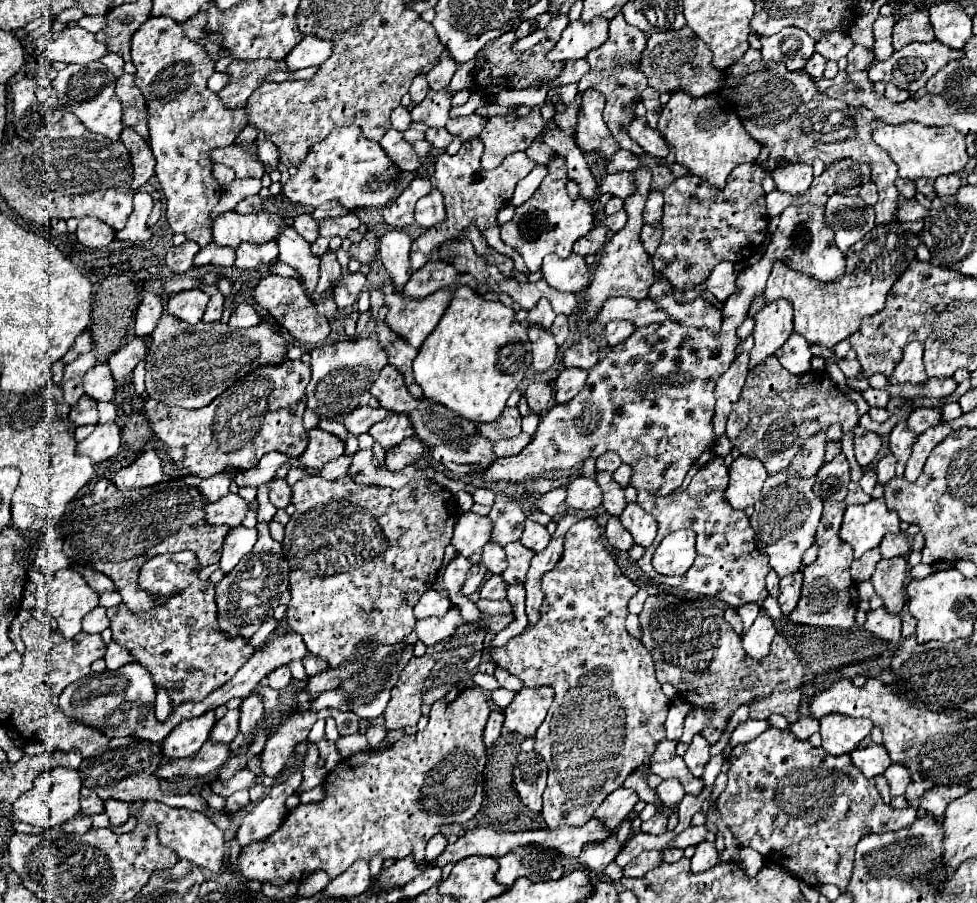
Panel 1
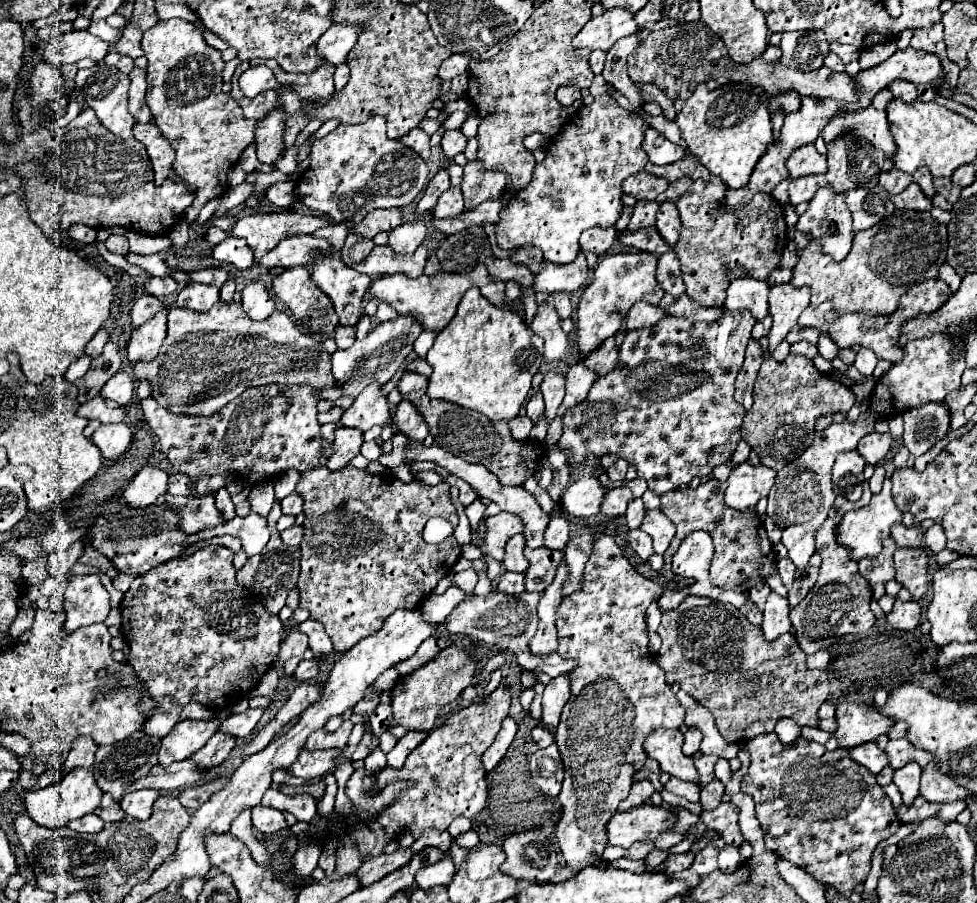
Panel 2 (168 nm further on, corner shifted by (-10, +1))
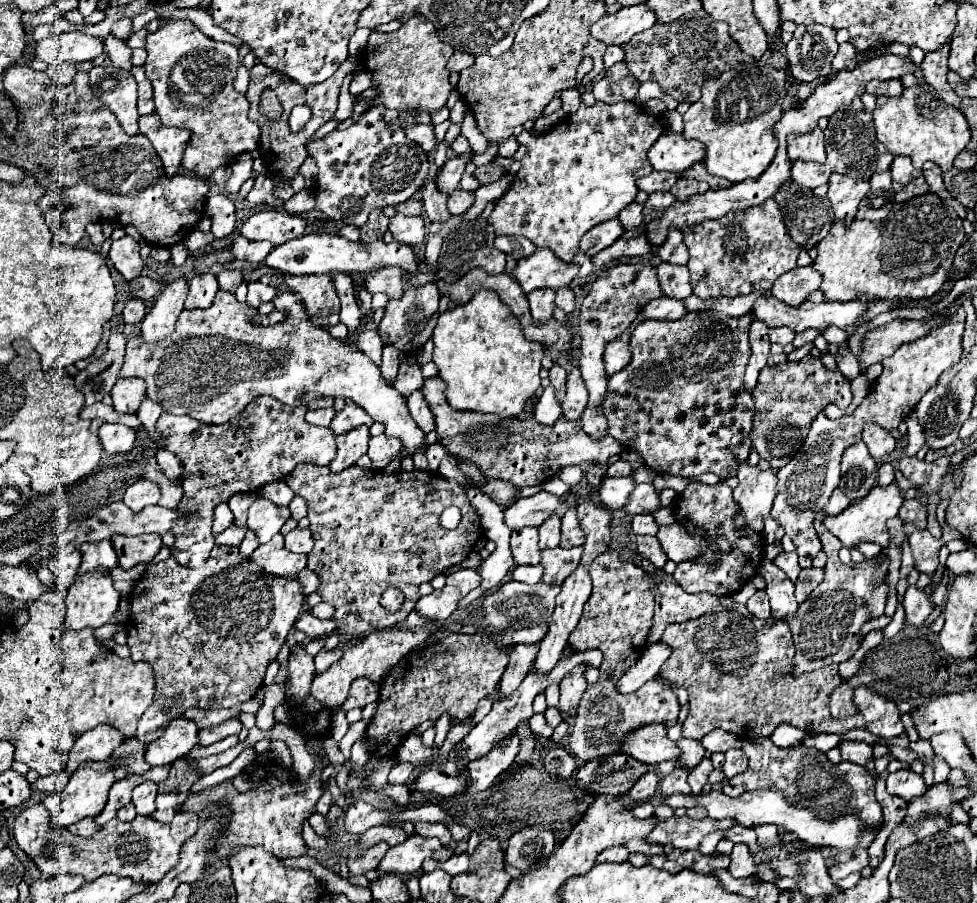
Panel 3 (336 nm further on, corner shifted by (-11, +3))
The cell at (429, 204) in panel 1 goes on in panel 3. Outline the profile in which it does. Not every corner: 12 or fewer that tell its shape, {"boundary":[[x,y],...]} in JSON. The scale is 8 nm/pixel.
{"boundary":[[454,189],[448,197],[448,211],[462,215],[472,207],[472,191]]}

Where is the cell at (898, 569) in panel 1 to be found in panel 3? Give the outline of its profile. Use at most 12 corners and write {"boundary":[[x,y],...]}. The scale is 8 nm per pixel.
{"boundary":[[912,523],[904,529],[914,553],[914,569],[938,569],[940,539]]}

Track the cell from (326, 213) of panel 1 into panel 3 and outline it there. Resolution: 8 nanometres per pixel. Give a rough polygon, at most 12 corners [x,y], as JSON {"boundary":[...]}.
{"boundary":[[268,209],[248,219],[242,235],[282,245],[300,237],[298,215]]}

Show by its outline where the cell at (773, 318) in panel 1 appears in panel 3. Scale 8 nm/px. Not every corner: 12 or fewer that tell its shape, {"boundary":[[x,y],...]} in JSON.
{"boundary":[[812,267],[780,275],[772,295],[798,307],[820,289],[822,275]]}

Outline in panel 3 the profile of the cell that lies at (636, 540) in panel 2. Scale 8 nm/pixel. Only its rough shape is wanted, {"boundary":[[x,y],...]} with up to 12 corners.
{"boundary":[[638,537],[638,553],[658,569],[668,561],[656,537]]}

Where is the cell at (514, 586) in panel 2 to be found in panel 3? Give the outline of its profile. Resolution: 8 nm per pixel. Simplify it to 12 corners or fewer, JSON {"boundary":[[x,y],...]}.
{"boundary":[[518,565],[512,579],[538,583],[544,573],[542,565]]}

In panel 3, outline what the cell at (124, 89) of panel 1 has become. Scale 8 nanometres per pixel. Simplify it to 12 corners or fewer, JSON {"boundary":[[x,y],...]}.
{"boundary":[[144,67],[130,71],[138,81],[138,113],[154,113],[152,85]]}

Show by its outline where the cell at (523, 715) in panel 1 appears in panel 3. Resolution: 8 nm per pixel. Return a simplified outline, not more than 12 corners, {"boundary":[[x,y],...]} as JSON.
{"boundary":[[588,665],[574,667],[560,683],[560,711],[576,715]]}

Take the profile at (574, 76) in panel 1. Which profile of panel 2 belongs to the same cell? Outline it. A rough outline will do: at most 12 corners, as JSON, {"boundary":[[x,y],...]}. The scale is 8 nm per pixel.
{"boundary":[[591,51],[589,65],[595,75],[601,75],[605,53]]}

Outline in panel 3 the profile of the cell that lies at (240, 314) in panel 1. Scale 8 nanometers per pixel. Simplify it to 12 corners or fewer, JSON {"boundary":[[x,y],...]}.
{"boundary":[[260,281],[248,283],[248,305],[272,301],[276,289]]}

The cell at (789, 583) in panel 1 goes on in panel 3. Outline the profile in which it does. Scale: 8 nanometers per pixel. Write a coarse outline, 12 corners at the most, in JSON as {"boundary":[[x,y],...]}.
{"boundary":[[802,569],[796,581],[798,603],[822,583],[822,569]]}

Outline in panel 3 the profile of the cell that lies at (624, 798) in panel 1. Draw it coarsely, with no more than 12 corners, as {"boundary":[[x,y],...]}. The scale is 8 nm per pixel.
{"boundary":[[644,773],[630,789],[630,799],[650,799],[658,787],[658,775]]}

